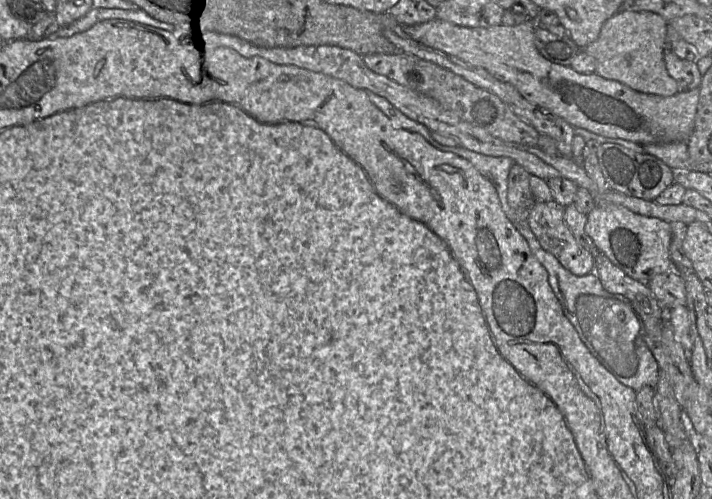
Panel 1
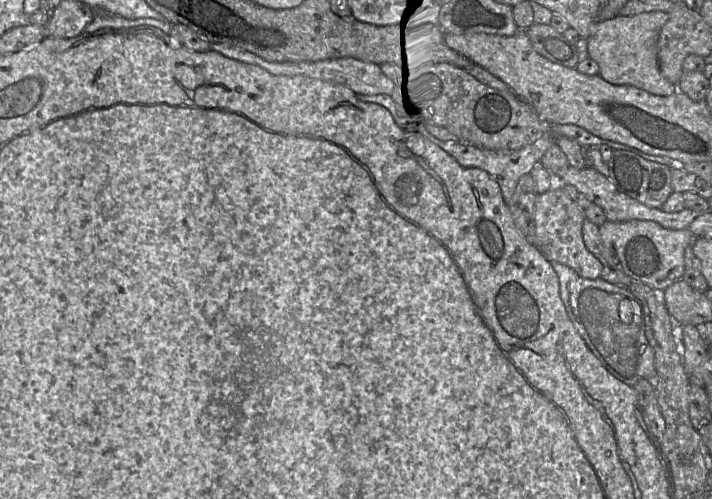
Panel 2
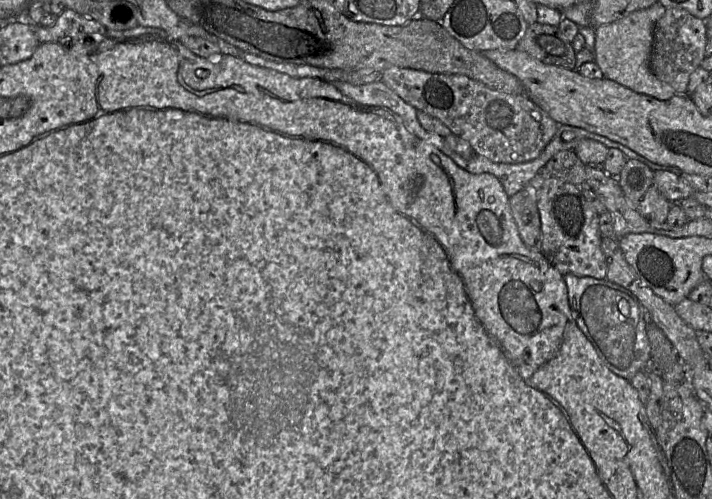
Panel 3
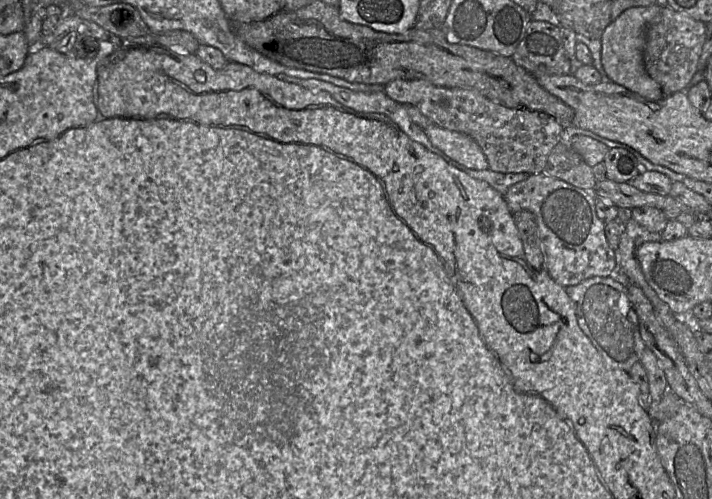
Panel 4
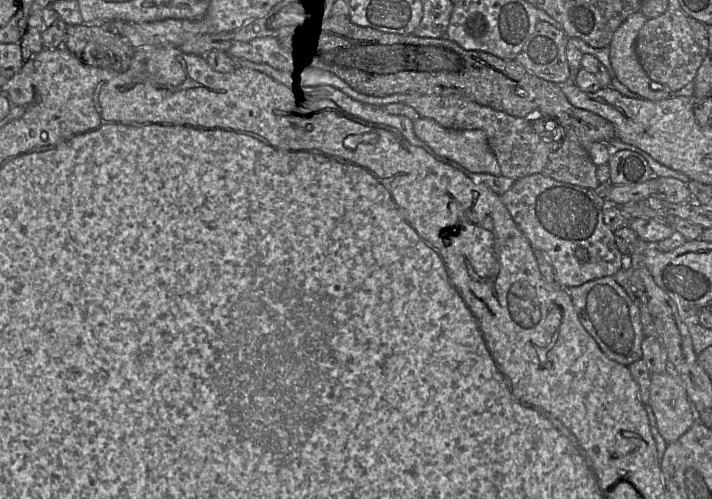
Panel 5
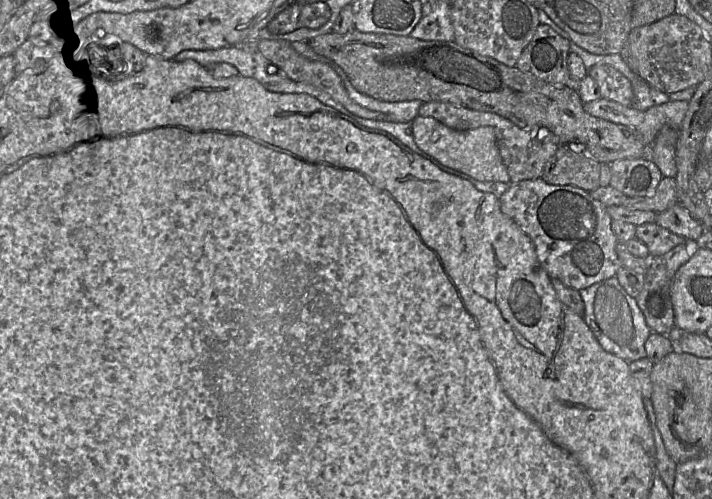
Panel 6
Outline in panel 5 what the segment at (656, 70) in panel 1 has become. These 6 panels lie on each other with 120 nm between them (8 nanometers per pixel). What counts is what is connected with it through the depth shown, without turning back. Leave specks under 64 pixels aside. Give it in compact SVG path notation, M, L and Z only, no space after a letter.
M637 11L617 28L608 46L611 66L617 80L640 98L670 98L670 91L673 90L653 82L636 54L636 39L646 20L642 12Z

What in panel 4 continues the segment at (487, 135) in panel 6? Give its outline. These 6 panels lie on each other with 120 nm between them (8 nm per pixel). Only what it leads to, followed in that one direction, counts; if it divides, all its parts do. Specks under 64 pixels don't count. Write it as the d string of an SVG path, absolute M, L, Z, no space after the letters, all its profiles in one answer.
M430 125L424 131L432 145L444 152L454 166L461 164L474 170L489 168L488 161L479 144L466 134L437 125Z

